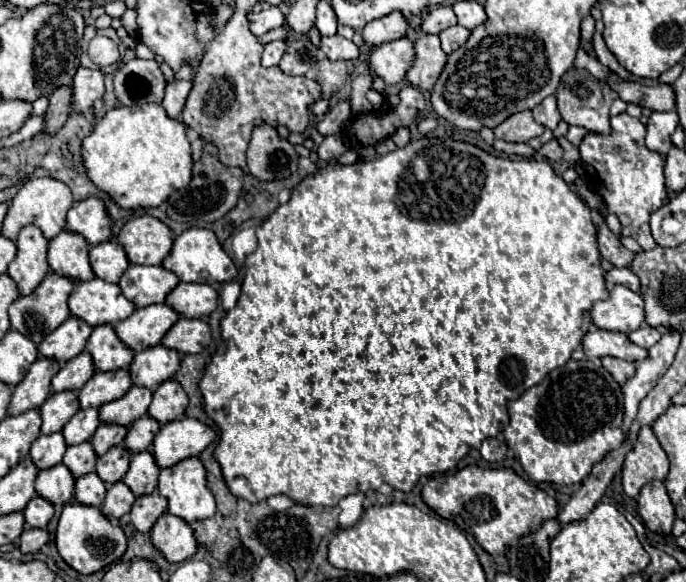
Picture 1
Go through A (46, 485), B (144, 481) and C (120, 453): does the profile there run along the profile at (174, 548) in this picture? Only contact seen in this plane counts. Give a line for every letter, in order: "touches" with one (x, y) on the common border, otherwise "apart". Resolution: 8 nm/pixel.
A: apart
B: apart
C: apart

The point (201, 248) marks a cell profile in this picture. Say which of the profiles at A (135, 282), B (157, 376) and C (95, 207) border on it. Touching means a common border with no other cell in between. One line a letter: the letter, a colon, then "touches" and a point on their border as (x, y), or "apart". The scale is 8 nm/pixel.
A: touches (172, 271)
B: apart
C: apart

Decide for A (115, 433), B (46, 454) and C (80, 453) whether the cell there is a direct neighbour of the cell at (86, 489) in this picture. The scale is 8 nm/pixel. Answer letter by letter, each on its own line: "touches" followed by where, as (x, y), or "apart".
A: apart
B: apart
C: touches (85, 474)

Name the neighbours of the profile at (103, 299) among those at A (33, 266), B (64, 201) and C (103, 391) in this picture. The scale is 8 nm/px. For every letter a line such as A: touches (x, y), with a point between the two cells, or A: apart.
A: apart
B: apart
C: apart

